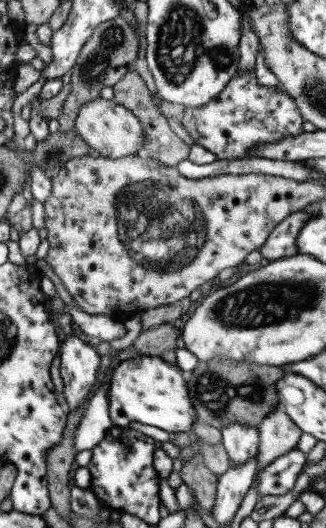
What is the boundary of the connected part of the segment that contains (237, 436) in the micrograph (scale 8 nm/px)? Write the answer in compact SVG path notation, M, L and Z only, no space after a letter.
M234 422L221 429L223 446L230 456L231 466L246 464L259 451L258 428Z

